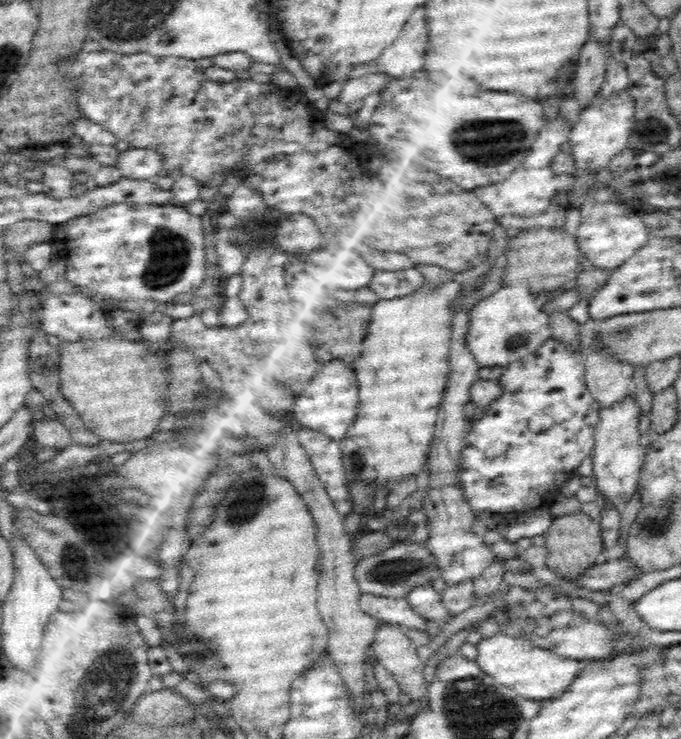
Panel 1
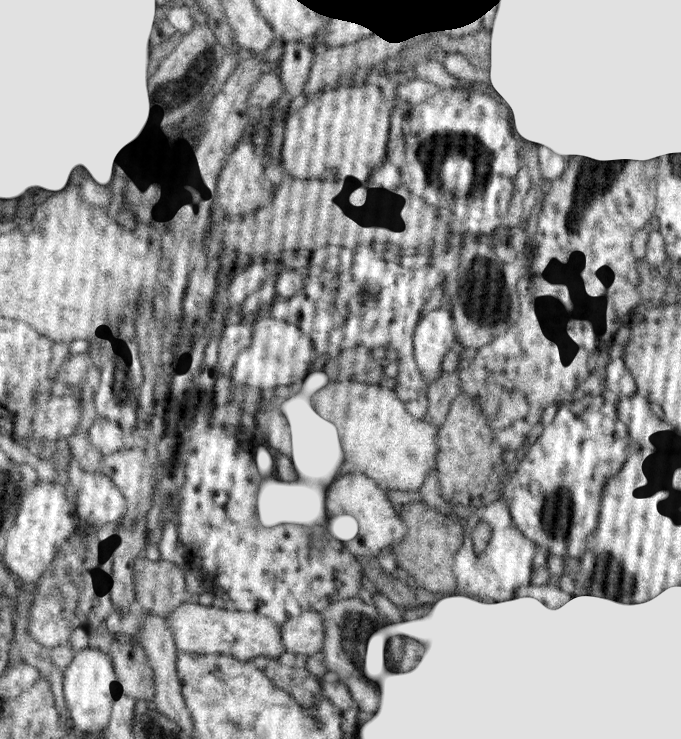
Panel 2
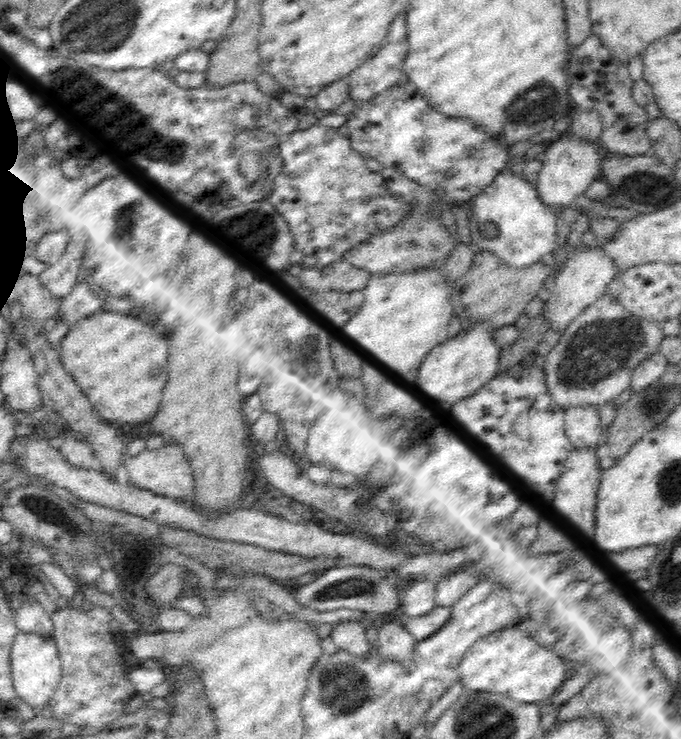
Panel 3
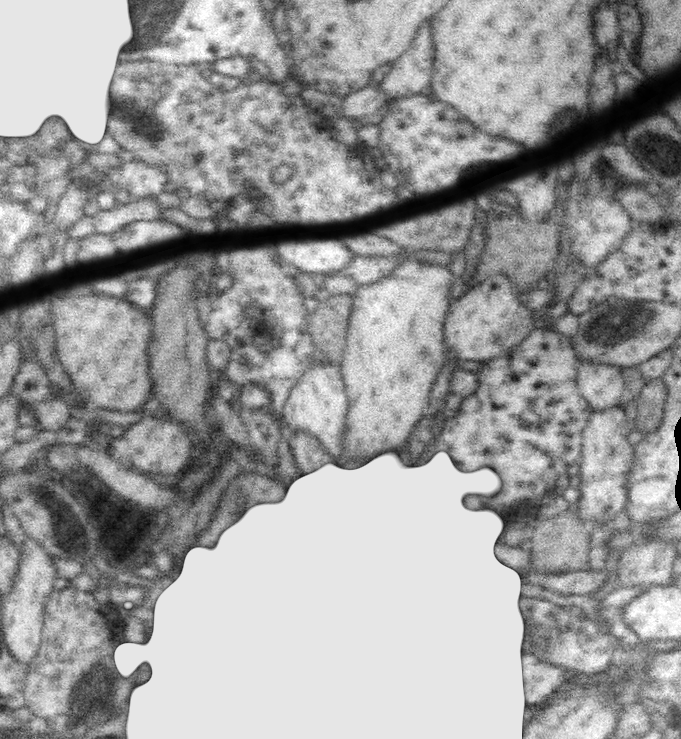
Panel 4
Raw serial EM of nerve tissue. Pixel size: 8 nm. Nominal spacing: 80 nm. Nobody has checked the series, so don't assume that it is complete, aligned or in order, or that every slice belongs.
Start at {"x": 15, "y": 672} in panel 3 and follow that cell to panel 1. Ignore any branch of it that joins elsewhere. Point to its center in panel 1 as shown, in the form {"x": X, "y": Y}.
{"x": 34, "y": 595}

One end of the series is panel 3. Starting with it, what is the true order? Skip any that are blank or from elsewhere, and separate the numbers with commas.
3, 2, 4, 1

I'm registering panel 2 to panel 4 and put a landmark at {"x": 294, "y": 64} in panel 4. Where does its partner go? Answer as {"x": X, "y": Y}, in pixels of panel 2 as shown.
{"x": 659, "y": 319}

